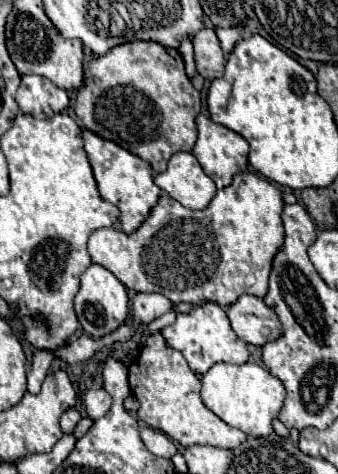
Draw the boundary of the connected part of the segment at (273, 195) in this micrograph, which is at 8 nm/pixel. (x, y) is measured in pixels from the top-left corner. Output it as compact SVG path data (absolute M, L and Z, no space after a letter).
M240 172L228 188L218 190L214 200L204 210L190 210L176 204L170 196L160 196L152 208L148 220L132 234L124 234L116 228L100 228L88 240L88 254L94 264L108 268L126 288L136 292L160 292L174 304L190 302L216 302L220 306L234 304L242 294L264 298L268 292L268 276L272 270L272 258L284 244L284 224L280 212L284 208L282 192L266 178L252 172Z

